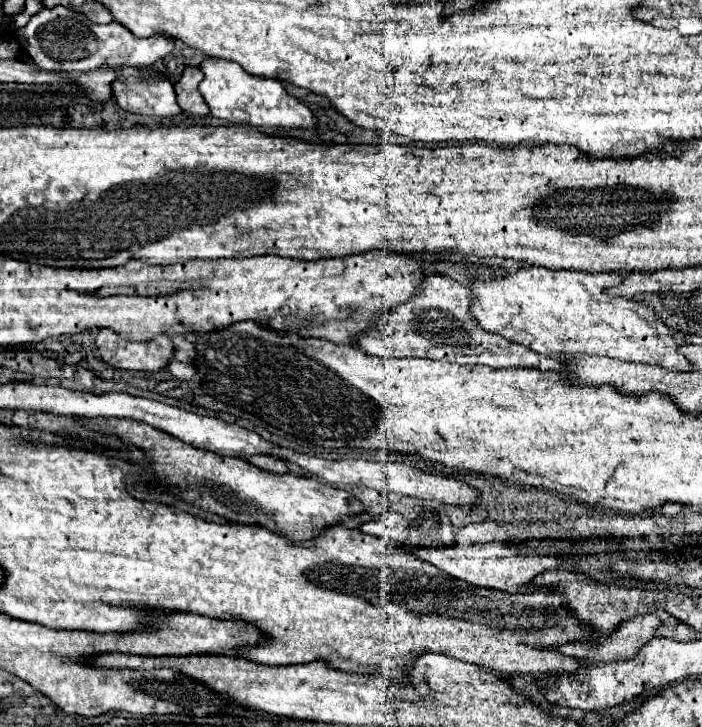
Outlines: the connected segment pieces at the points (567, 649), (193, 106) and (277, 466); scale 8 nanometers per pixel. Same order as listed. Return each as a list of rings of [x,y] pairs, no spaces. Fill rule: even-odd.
[[[637,615],[625,621],[617,631],[609,636],[593,638],[586,642],[576,642],[558,647],[558,651],[579,659],[587,664],[625,660],[632,658],[649,639],[653,639],[655,629],[661,625],[657,615]]]
[[[185,67],[183,75],[175,83],[175,93],[177,93],[177,103],[183,111],[195,113],[195,115],[209,115],[209,107],[205,99],[199,93],[199,83],[203,79],[203,73],[199,67]]]
[[[255,455],[249,459],[255,467],[261,467],[269,473],[277,473],[277,475],[283,475],[283,473],[289,473],[289,467],[285,461],[281,459],[275,459],[275,457],[269,457],[269,455]]]

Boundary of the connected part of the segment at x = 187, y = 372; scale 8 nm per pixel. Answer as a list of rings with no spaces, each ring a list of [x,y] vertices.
[[[171,359],[171,363],[167,365],[167,371],[169,371],[173,377],[185,379],[185,381],[189,381],[189,379],[195,375],[195,369],[193,369],[189,363],[181,363],[181,361],[177,361],[177,359]]]

